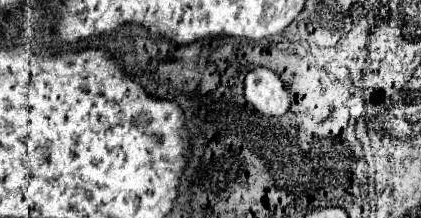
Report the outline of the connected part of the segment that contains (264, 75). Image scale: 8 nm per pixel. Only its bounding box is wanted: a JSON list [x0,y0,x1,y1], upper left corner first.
[244,67,290,117]

